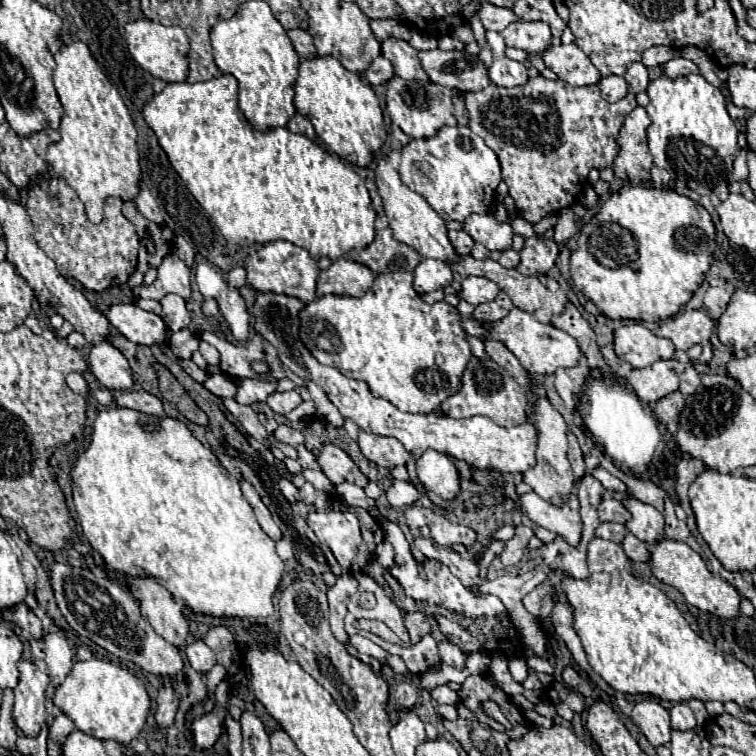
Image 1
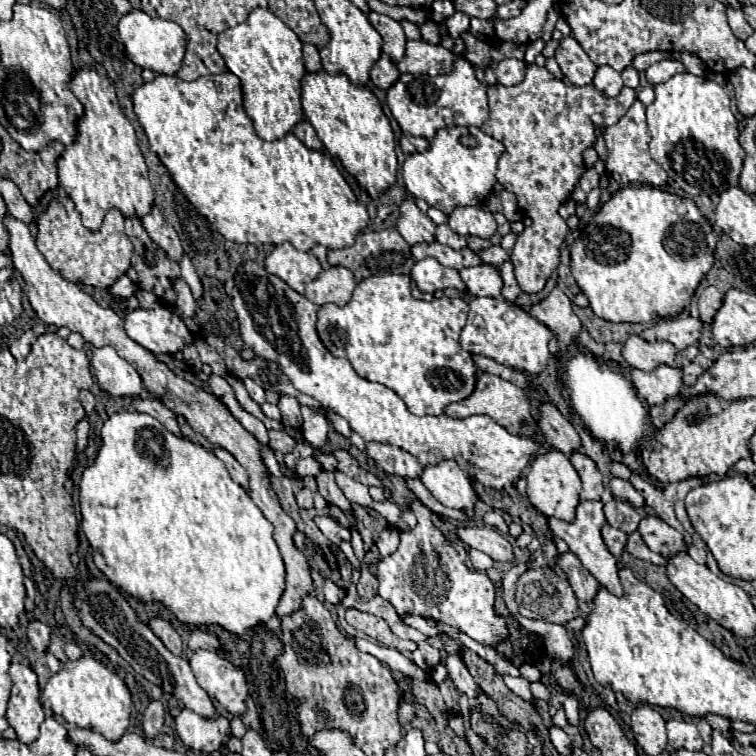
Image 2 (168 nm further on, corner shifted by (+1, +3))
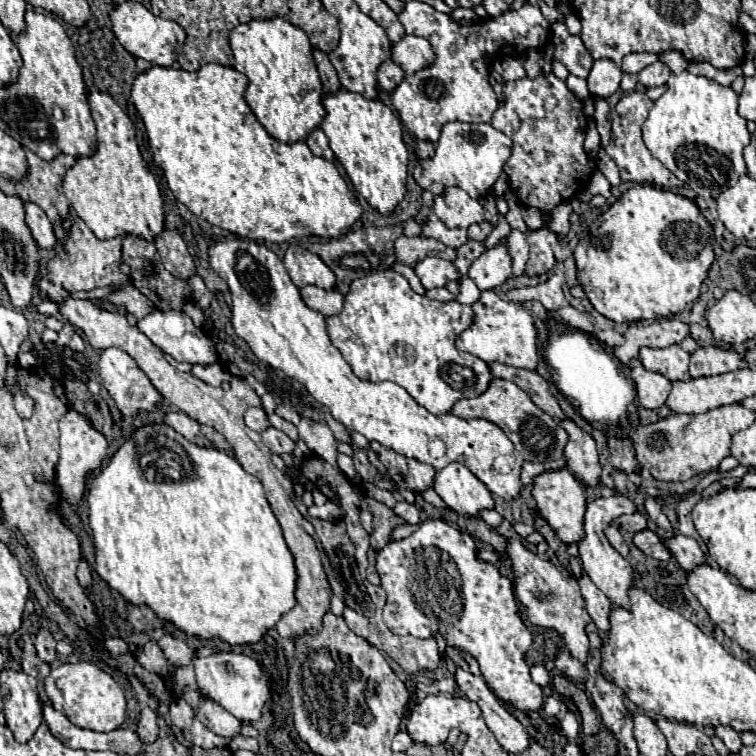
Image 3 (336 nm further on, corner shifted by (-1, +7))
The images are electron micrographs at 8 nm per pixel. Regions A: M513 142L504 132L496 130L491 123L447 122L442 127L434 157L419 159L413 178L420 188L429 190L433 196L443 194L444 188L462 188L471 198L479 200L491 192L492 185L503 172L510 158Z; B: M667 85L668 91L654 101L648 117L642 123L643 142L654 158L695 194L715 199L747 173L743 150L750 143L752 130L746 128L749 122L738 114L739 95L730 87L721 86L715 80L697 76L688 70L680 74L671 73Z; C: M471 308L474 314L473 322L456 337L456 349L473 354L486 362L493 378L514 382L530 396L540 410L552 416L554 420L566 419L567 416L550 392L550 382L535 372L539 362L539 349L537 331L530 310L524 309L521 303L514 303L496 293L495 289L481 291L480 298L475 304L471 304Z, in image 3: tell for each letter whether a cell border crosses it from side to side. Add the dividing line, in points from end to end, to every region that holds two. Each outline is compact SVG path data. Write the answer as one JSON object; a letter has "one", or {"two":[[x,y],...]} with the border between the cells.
{"A":"one","B":"one","C":{"two":[[488,364],[500,361],[505,365],[534,371]]}}

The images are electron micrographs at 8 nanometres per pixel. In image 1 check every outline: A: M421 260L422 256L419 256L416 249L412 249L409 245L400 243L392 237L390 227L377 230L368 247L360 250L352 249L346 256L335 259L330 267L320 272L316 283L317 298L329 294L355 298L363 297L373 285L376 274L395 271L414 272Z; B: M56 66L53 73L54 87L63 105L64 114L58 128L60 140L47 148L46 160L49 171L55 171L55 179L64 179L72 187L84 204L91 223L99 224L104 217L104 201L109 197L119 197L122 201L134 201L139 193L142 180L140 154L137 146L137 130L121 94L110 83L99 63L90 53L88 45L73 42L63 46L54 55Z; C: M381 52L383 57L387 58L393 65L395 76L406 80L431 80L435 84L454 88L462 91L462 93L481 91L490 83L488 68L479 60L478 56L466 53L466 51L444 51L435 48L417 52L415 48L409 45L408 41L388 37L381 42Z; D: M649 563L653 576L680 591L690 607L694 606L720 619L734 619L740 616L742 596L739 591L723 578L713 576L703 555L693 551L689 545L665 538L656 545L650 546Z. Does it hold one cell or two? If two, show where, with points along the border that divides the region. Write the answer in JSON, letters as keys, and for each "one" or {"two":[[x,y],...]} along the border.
{"A":{"two":[[346,255],[350,260],[364,264],[375,274]]},"B":"one","C":{"two":[[418,52],[417,58],[420,66],[429,79]]},"D":"one"}

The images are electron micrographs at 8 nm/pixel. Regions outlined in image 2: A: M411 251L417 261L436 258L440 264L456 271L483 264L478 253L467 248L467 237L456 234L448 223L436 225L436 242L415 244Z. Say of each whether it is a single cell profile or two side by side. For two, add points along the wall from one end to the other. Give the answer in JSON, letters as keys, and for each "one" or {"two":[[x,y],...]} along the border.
{"A":{"two":[[436,241],[454,249],[466,247]]}}

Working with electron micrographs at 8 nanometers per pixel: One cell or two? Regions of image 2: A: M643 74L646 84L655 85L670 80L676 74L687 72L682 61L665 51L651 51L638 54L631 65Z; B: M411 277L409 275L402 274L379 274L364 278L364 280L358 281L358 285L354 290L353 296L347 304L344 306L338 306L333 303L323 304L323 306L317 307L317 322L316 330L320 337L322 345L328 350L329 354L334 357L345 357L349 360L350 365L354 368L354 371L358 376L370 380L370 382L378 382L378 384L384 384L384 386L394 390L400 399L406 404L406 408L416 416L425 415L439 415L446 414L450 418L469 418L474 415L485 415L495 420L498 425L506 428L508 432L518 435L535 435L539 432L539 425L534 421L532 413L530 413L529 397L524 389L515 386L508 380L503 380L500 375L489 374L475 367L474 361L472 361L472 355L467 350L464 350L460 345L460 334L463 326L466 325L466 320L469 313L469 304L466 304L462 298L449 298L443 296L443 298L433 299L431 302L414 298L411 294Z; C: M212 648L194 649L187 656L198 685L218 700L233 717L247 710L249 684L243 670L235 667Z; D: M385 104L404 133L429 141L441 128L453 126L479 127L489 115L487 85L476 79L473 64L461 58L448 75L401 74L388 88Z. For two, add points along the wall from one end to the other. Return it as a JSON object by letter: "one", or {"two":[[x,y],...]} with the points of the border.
{"A":{"two":[[673,56],[656,61],[643,74]]},"B":{"two":[[476,368],[474,370],[475,383],[471,392],[458,401],[452,401],[443,412]]},"C":"one","D":"one"}

